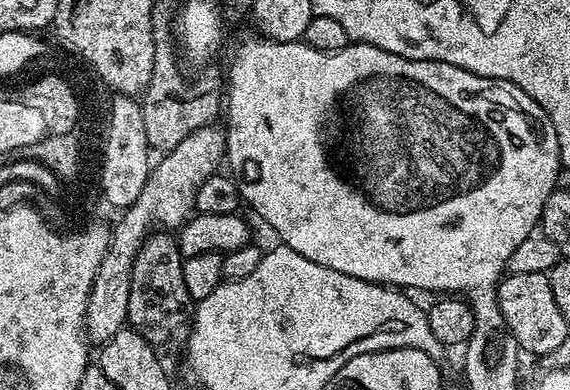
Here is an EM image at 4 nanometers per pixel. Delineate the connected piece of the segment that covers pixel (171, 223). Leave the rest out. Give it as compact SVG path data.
M211 124L192 132L174 150L167 150L162 158L153 163L144 192L136 196L132 205L121 211L119 220L110 230L110 251L104 256L92 284L86 309L86 329L84 331L91 343L107 342L116 332L127 325L128 292L132 289L132 264L146 243L146 239L155 233L157 222L166 222L165 229L177 231L195 213L194 201L200 184L206 178L219 173L226 156L226 131Z

